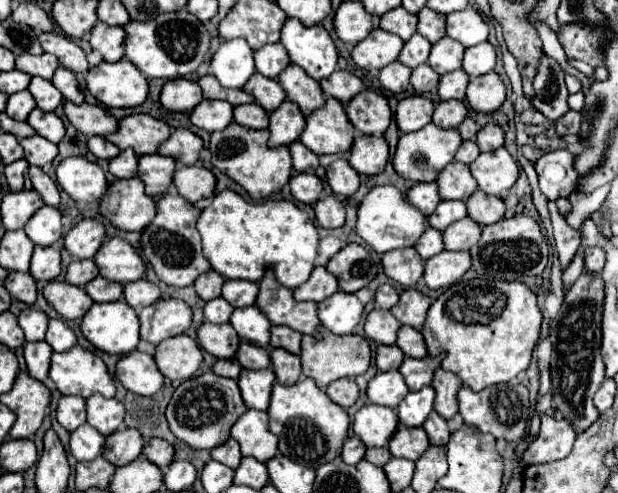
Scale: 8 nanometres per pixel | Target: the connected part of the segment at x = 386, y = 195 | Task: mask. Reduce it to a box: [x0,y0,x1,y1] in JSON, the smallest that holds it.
[357,185,427,253]

